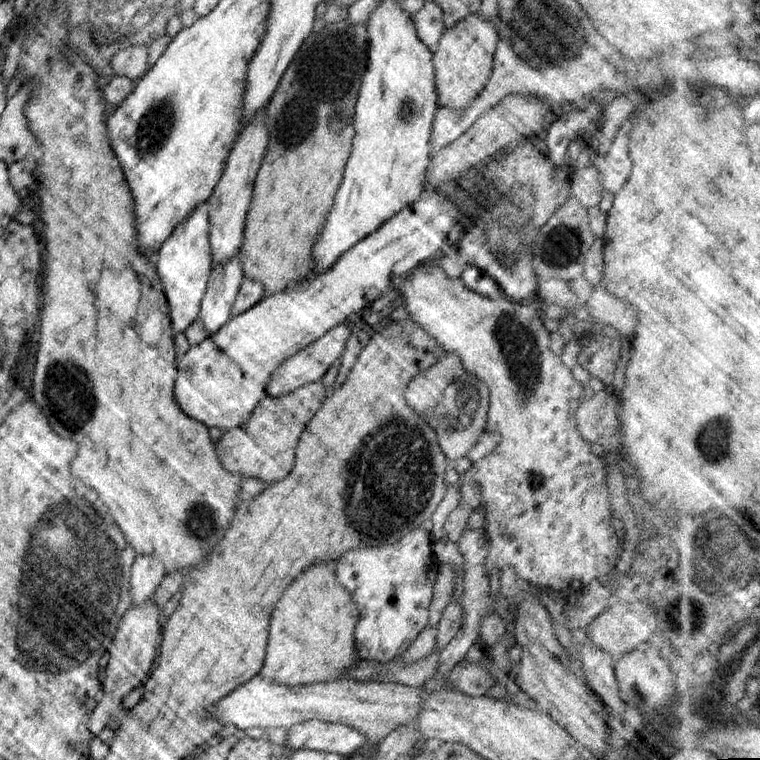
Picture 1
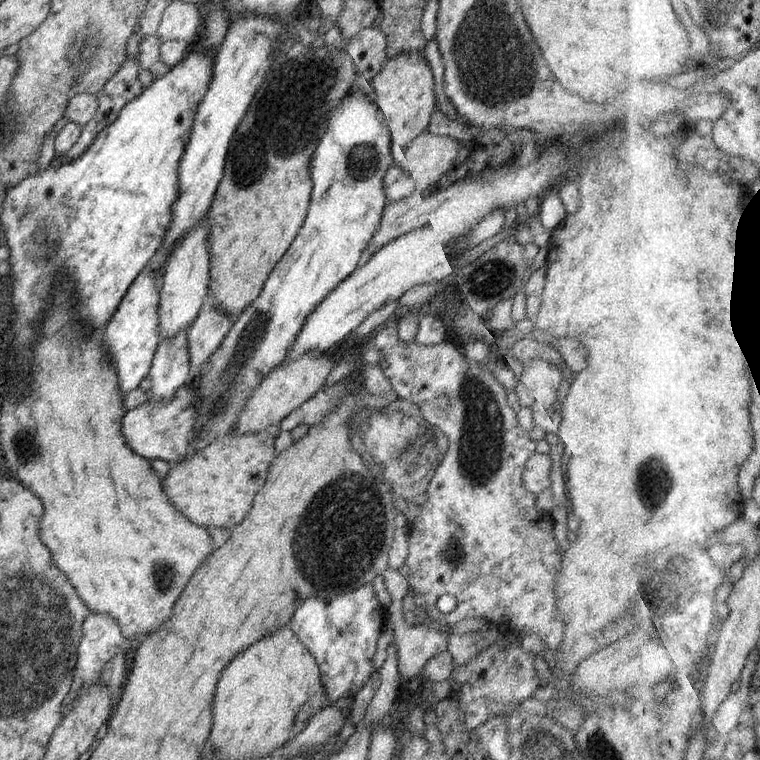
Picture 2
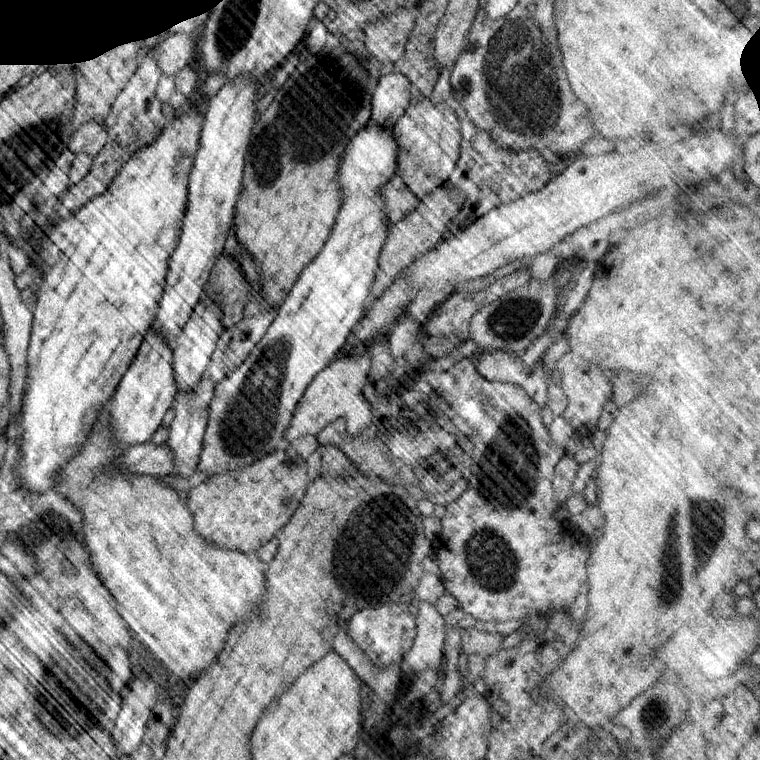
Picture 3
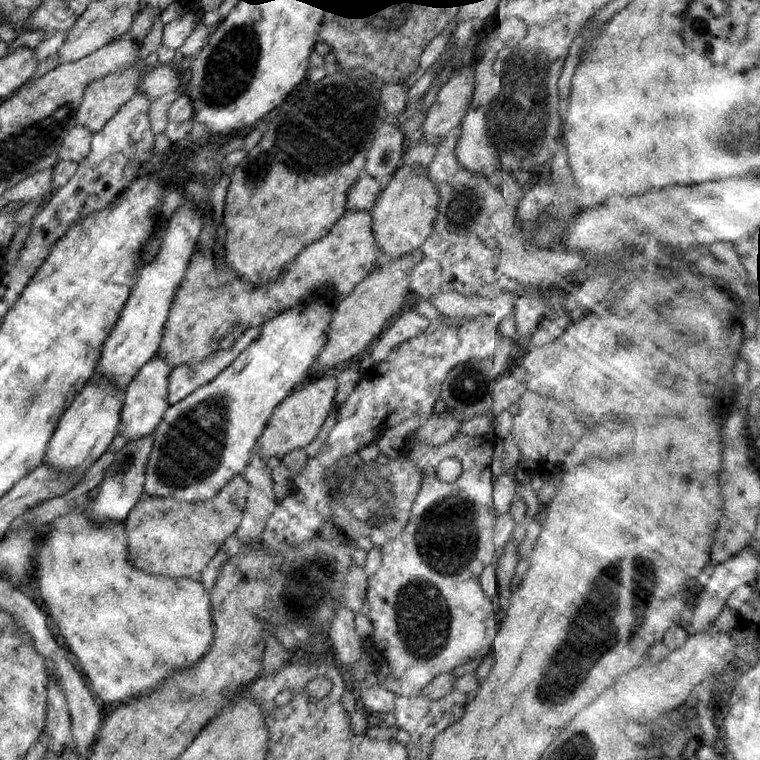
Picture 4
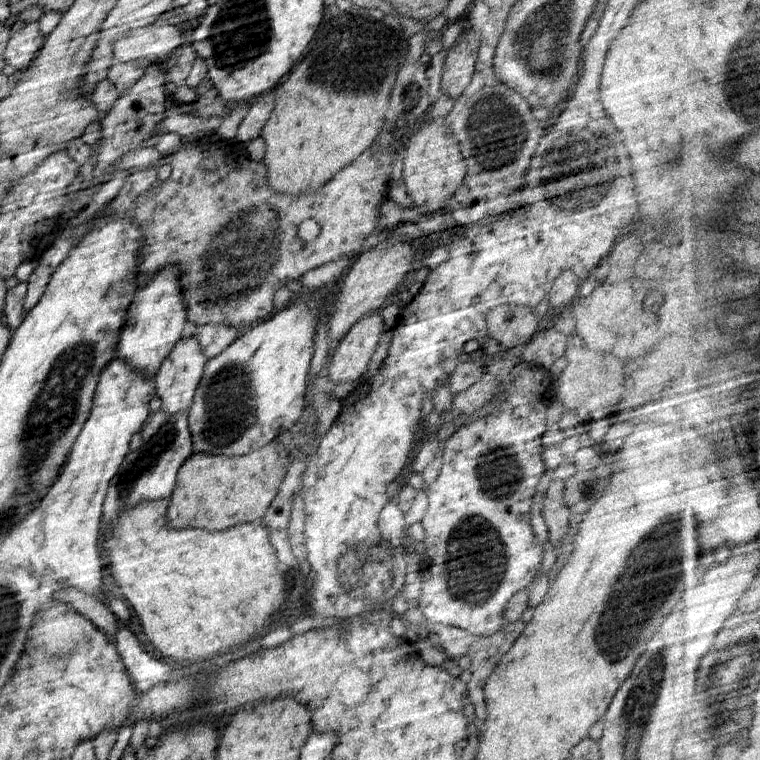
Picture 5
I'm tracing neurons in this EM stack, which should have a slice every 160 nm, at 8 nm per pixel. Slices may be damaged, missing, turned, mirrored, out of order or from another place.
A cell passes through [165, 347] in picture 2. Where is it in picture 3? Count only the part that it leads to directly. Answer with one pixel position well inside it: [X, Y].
[192, 406]

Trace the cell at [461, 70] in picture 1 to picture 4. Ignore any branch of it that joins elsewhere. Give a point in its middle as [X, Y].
[403, 219]

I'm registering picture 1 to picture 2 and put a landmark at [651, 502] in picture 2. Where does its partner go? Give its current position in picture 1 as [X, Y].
[705, 475]

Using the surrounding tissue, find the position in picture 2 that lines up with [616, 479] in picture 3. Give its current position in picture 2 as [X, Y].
[576, 480]

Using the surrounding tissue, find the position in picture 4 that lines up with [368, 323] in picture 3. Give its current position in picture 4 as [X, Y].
[338, 362]

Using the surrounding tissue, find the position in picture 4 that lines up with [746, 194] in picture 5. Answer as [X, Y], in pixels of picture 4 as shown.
[710, 258]

